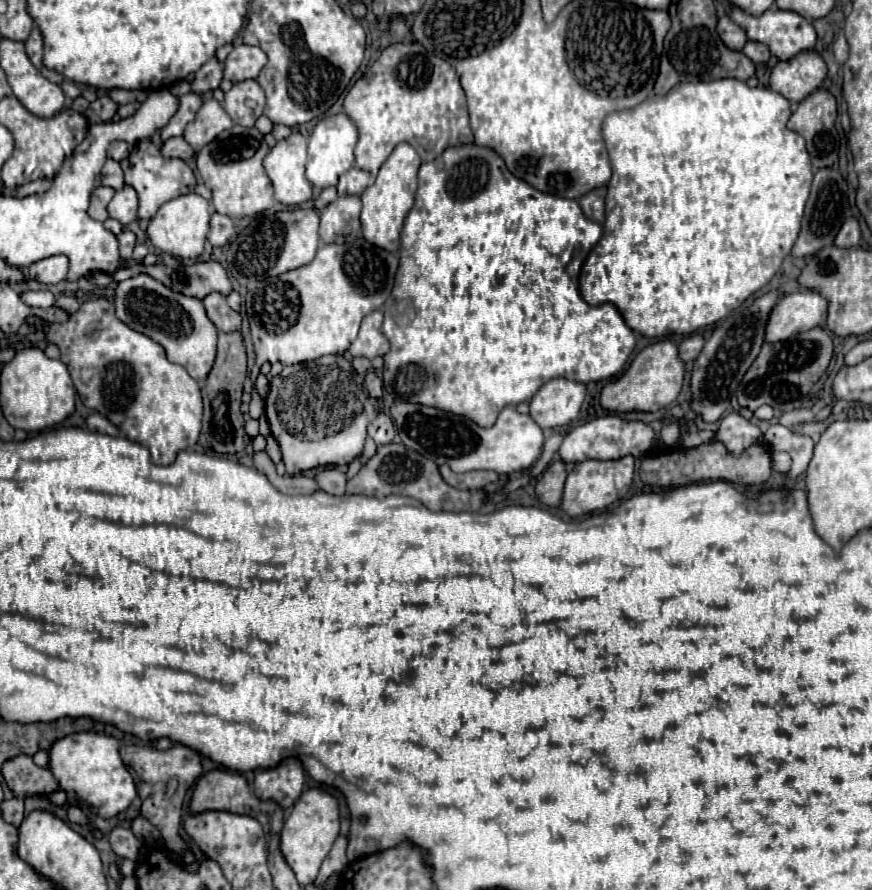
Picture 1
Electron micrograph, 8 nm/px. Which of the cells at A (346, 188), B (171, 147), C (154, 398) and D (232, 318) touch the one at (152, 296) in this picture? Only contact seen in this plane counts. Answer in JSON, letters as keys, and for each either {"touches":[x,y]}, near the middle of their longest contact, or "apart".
{"A":"apart","B":"apart","C":{"touches":[156,342]},"D":{"touches":[208,316]}}

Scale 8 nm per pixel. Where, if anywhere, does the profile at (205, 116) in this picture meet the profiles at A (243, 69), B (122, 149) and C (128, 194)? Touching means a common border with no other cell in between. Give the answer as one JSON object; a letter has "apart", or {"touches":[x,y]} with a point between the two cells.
{"A":"apart","B":"apart","C":"apart"}

